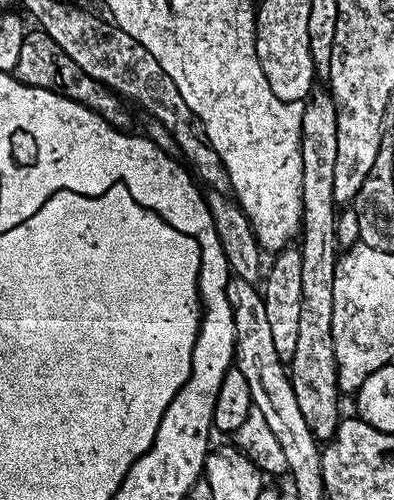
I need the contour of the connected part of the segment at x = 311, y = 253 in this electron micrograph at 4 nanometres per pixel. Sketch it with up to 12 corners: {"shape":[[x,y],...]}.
{"shape":[[336,109],[302,116],[302,312],[290,377],[312,435],[342,417],[336,303]]}

